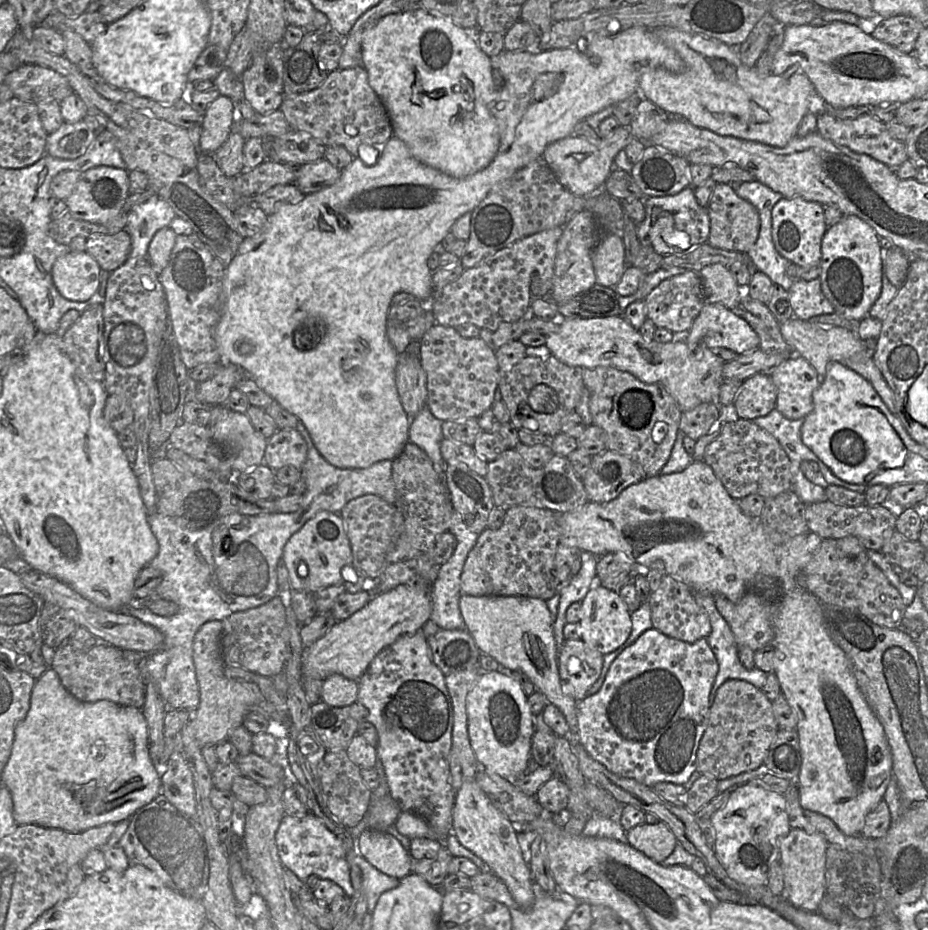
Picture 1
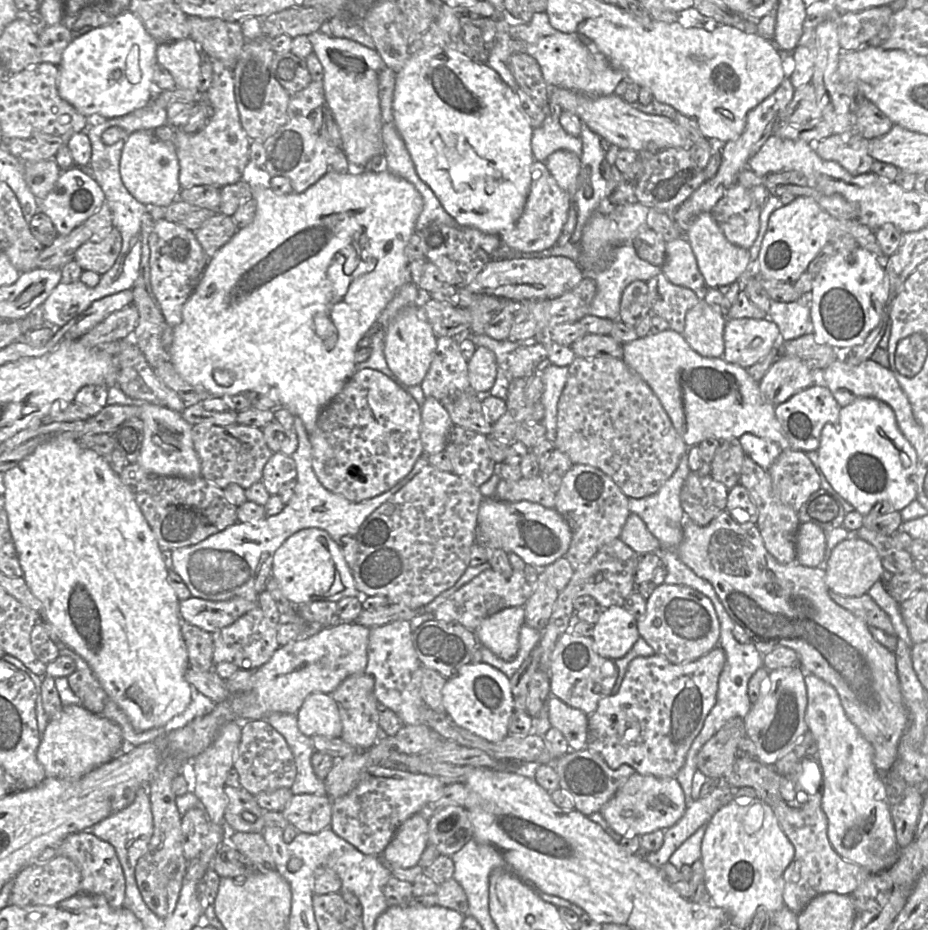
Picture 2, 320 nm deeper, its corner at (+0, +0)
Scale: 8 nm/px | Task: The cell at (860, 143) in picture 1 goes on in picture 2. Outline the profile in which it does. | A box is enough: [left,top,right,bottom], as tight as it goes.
[809,132,874,175]

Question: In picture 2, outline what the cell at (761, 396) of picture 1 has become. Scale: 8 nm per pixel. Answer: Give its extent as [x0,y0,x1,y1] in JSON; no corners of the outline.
[759,355,814,406]

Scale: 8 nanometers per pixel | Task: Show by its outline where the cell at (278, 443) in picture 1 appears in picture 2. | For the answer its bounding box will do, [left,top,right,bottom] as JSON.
[261,453,297,495]

